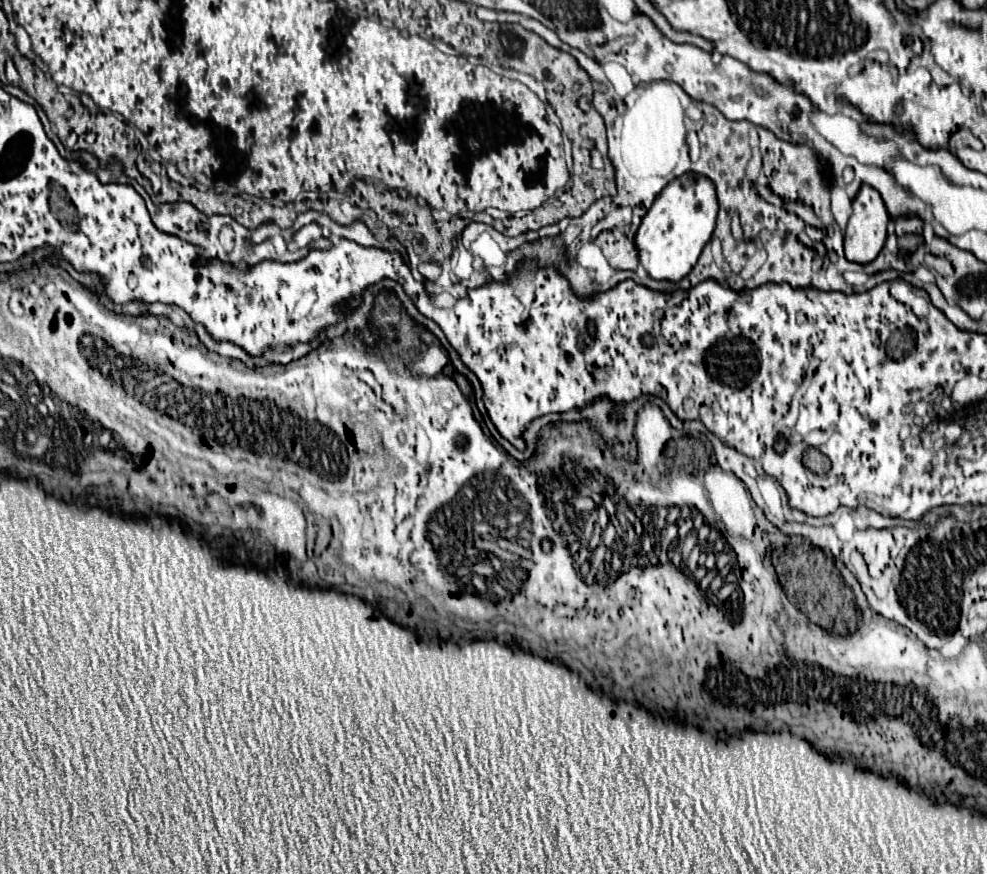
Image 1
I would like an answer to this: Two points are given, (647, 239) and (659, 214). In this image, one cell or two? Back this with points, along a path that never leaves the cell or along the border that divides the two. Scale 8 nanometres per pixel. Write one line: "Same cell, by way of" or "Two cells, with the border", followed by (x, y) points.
Same cell, by way of (652, 227)

